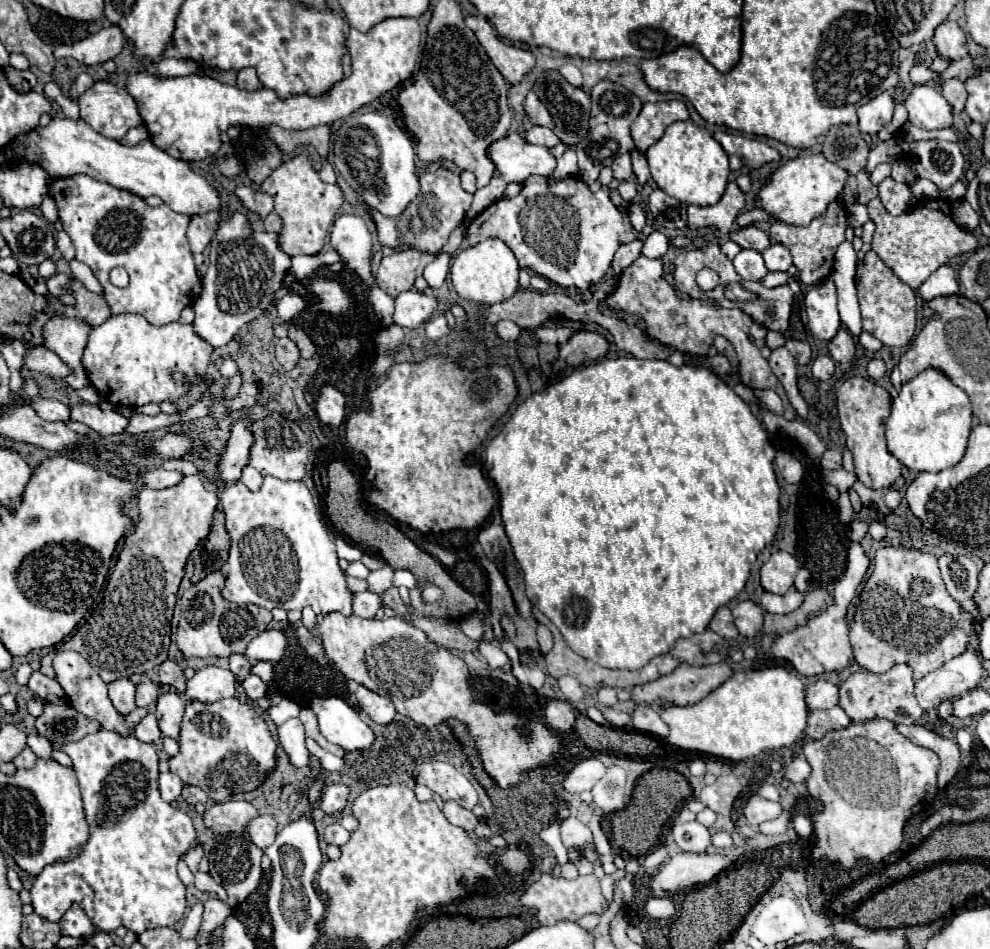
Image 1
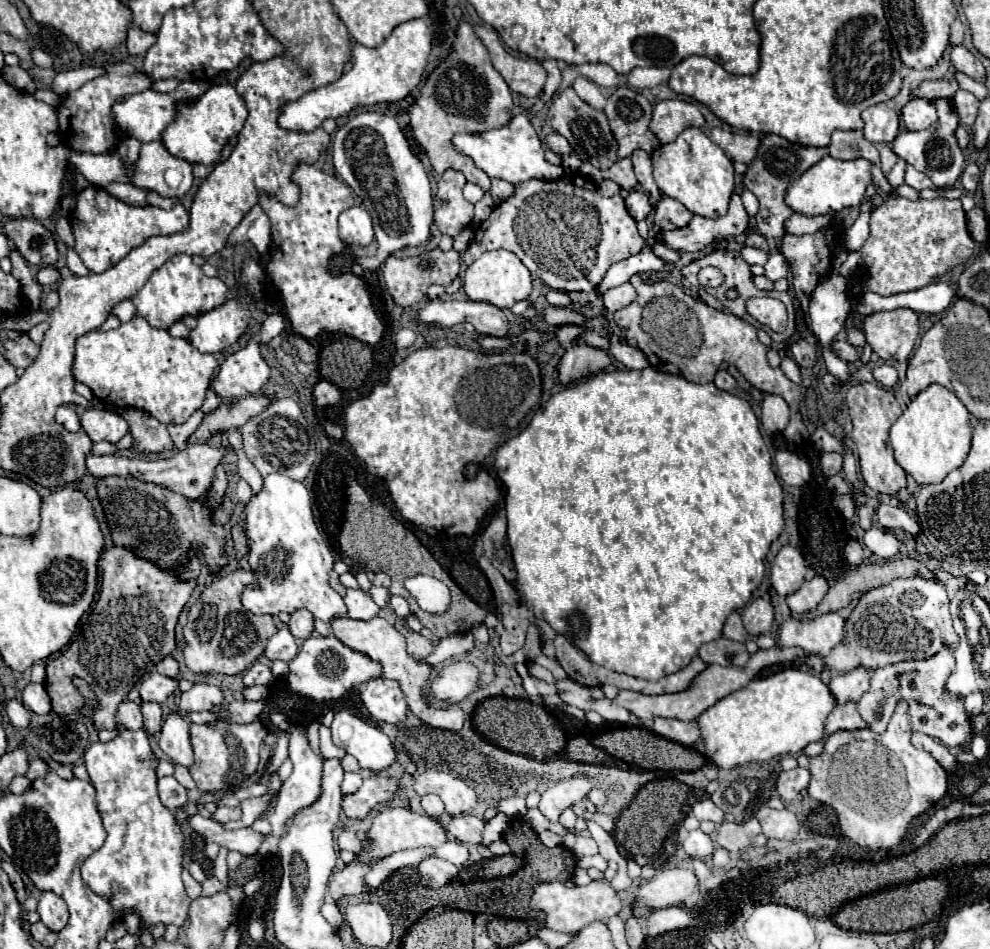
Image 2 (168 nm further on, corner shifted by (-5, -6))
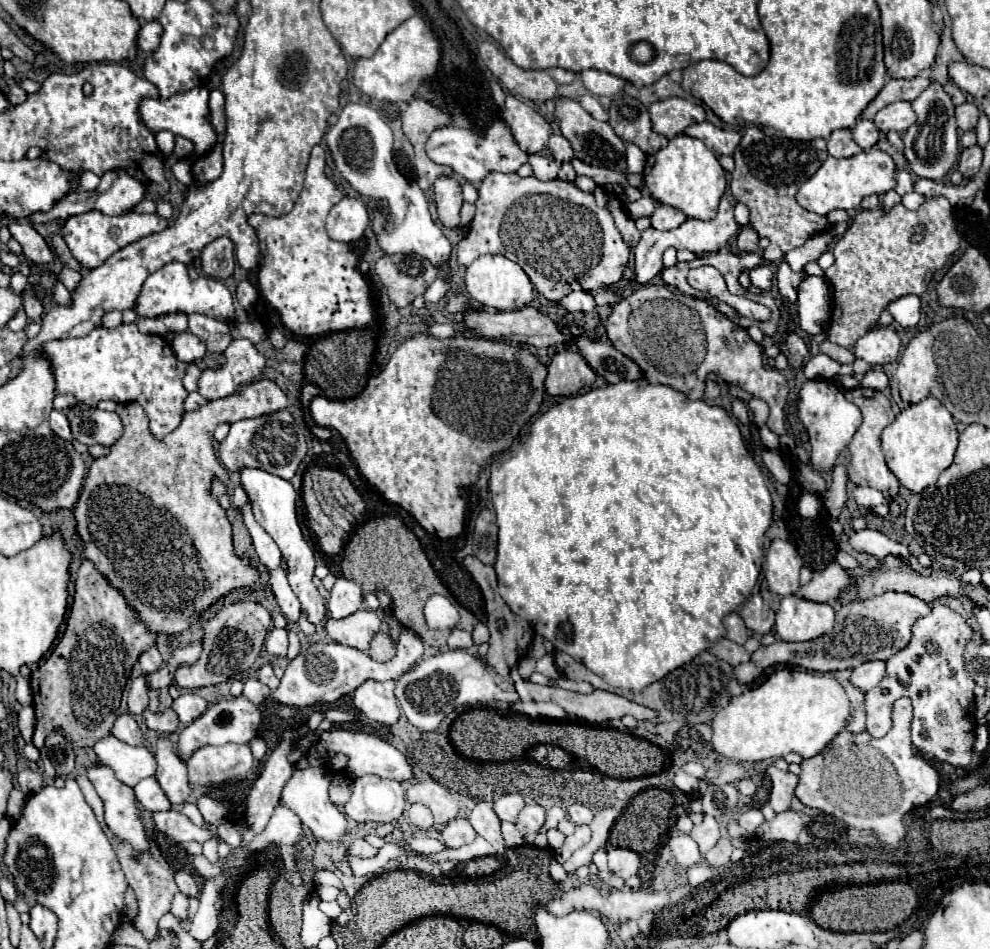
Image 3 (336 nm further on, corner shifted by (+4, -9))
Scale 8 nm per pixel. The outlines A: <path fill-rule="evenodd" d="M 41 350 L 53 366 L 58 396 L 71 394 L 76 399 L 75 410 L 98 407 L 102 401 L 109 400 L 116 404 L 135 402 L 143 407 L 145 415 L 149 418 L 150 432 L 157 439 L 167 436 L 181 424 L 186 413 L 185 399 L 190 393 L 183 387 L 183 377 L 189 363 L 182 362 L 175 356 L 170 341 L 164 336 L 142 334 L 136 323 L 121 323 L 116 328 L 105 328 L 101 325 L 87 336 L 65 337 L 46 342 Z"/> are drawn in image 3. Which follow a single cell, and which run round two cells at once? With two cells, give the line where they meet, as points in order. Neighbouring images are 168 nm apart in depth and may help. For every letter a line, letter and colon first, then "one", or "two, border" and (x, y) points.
A: one

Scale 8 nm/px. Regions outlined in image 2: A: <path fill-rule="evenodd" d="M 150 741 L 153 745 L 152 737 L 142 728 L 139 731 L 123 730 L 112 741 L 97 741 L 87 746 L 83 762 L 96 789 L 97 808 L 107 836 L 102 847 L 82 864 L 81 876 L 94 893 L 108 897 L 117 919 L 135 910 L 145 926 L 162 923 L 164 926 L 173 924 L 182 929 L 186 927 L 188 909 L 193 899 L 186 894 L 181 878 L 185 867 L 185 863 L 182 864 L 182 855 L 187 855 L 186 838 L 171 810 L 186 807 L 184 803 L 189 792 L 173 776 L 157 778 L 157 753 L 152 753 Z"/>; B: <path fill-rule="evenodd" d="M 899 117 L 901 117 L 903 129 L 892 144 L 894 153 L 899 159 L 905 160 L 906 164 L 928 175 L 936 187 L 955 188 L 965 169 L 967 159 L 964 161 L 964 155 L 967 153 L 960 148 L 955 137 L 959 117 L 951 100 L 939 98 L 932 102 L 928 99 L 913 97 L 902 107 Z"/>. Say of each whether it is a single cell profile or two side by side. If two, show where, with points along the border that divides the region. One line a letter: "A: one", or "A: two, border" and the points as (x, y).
A: two, border (157, 778), (156, 789), (159, 800), (170, 810)
B: two, border (933, 102), (937, 114), (934, 122), (926, 128), (919, 130), (903, 129)

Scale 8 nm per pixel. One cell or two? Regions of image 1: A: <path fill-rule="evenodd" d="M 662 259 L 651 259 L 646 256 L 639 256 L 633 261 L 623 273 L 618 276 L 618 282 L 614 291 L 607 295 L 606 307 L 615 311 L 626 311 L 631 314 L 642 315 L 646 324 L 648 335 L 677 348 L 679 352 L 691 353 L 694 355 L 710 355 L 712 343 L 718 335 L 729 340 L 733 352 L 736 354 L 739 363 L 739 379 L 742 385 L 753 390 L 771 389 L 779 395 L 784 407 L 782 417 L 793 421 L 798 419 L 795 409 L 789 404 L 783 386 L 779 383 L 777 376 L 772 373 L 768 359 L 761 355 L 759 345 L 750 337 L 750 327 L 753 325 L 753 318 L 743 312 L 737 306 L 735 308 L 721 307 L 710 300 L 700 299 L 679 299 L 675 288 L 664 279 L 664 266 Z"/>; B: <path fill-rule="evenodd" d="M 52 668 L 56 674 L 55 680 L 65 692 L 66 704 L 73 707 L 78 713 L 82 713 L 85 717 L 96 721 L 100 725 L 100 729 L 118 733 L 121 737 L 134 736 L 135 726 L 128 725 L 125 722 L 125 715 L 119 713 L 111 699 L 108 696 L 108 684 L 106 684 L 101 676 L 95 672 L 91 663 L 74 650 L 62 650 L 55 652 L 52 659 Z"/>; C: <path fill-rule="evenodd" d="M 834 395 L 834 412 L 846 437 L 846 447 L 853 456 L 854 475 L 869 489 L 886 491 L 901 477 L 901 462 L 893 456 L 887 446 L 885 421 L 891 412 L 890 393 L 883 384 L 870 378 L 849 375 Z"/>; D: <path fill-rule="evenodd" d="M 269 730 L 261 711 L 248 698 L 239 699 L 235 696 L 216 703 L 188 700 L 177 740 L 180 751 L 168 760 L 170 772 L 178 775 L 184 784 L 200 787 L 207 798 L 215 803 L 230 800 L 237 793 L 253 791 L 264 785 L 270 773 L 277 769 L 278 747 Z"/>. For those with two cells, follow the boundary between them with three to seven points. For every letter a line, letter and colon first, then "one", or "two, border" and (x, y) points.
A: one
B: one
C: one
D: one

